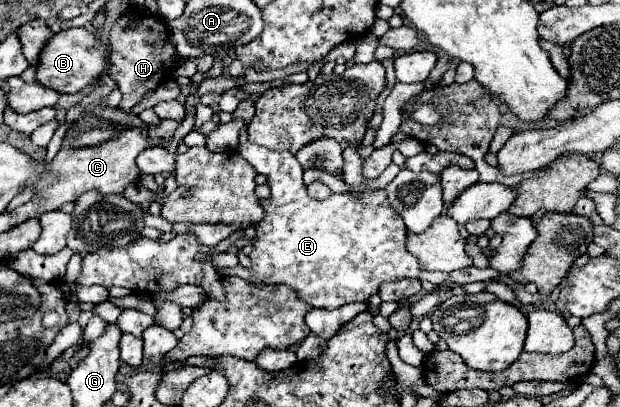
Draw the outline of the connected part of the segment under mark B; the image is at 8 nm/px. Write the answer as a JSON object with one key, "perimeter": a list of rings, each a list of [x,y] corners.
{"perimeter":[[[79,27],[79,29],[59,31],[41,49],[41,55],[35,67],[35,81],[59,93],[77,93],[83,87],[93,85],[97,81],[105,63],[107,63],[105,45],[101,45],[101,41],[93,33],[89,33],[89,29]]]}

